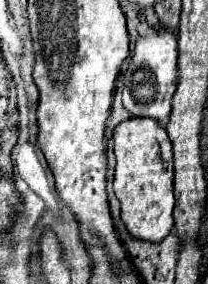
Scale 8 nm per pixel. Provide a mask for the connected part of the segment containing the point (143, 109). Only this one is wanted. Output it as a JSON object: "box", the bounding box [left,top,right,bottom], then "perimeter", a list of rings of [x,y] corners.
{"box":[124,31,176,125],"perimeter":[[[150,31],[146,37],[138,39],[130,67],[124,75],[124,109],[132,117],[150,117],[160,125],[168,123],[170,117],[170,101],[176,91],[176,33],[172,31]]]}

